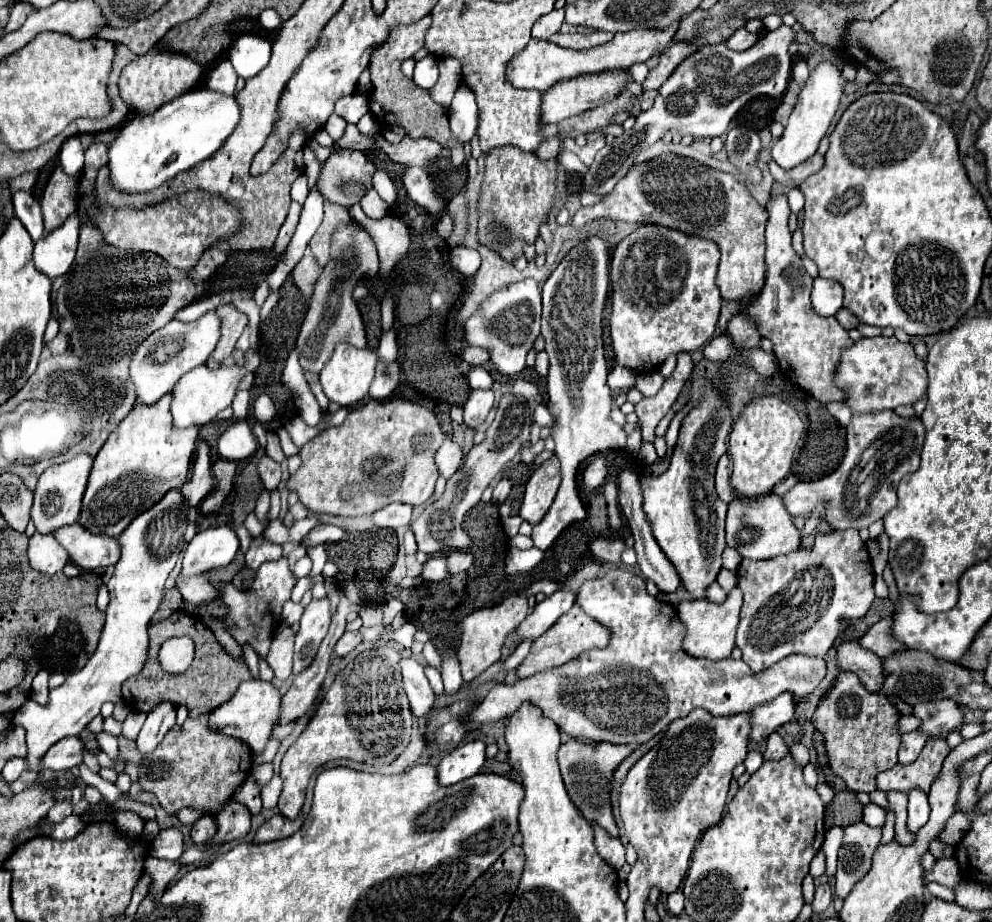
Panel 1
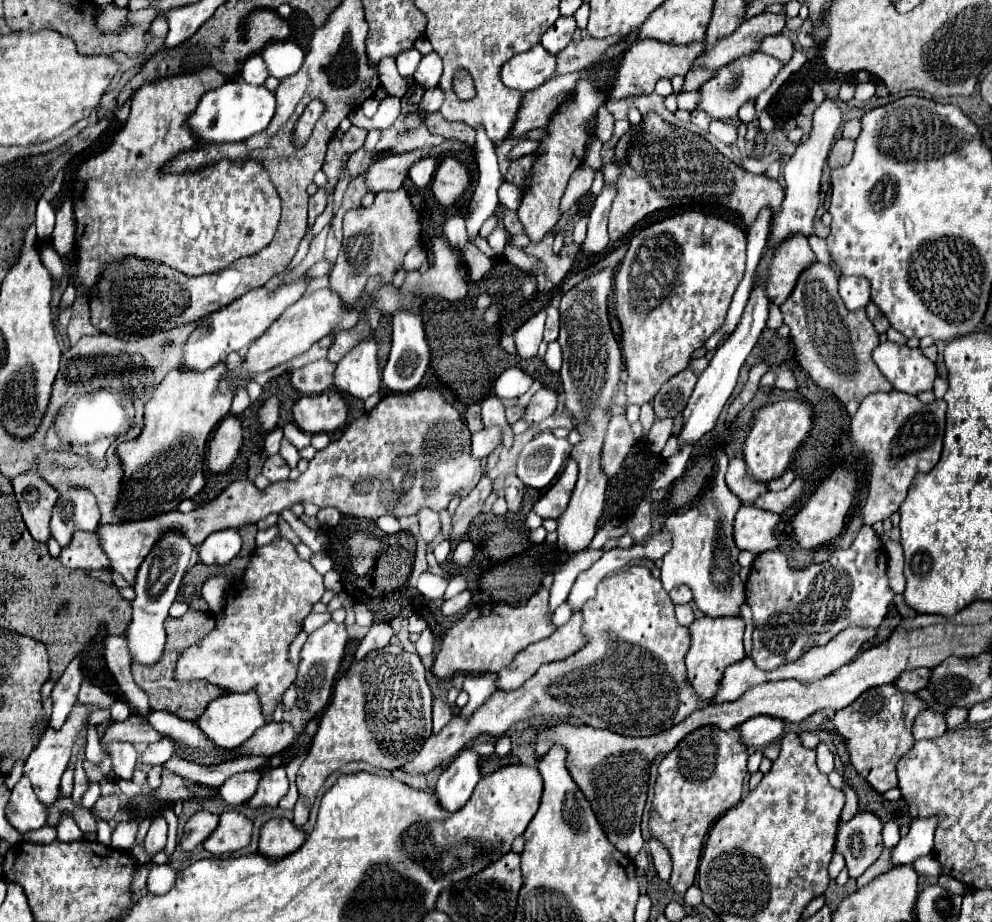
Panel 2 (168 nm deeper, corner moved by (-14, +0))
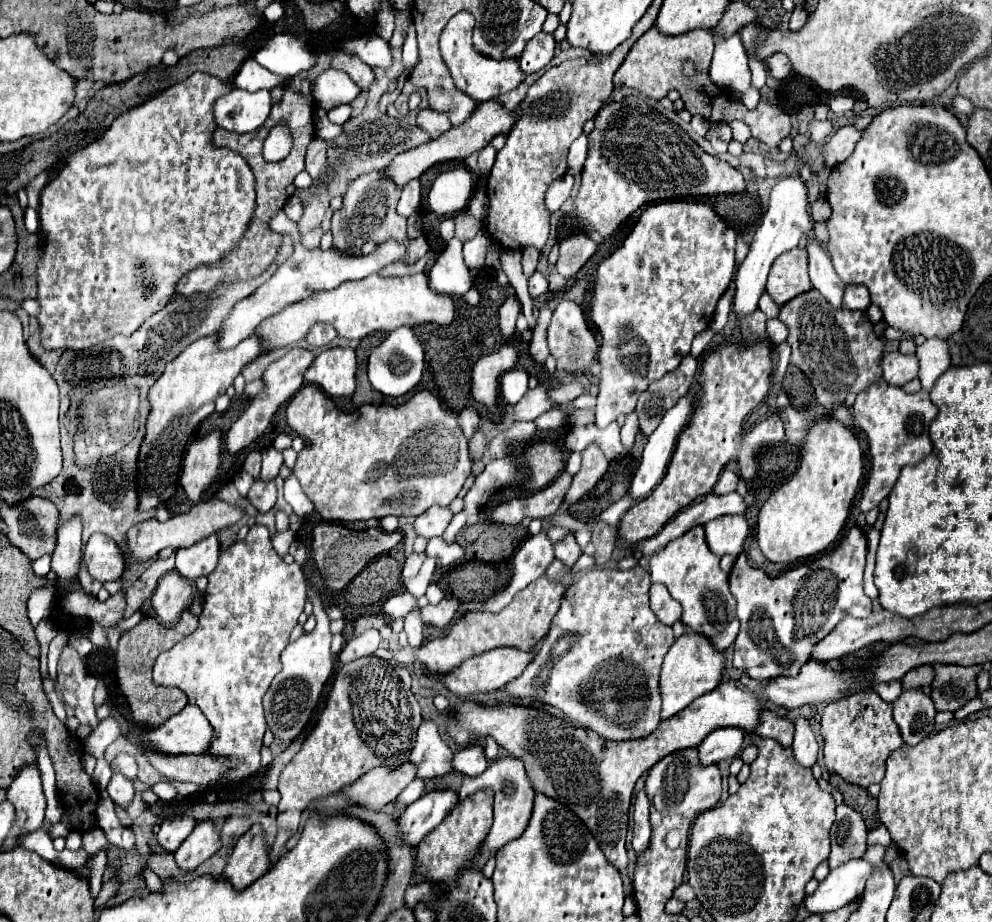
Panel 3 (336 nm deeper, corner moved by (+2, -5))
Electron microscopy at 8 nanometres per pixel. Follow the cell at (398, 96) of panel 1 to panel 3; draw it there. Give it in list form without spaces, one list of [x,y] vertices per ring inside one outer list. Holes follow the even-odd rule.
[[[430,108],[418,112],[418,126],[422,130],[428,130],[432,138],[438,138],[442,132],[446,132],[448,128],[452,128],[448,116],[444,116],[444,114],[436,112],[436,110],[430,110]]]

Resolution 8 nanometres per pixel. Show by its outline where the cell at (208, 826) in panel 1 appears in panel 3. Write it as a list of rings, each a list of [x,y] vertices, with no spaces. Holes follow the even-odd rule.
[[[174,816],[174,818],[168,818],[160,824],[156,838],[166,852],[173,853],[186,840],[186,836],[194,830],[194,826],[196,826],[196,822],[192,818]]]

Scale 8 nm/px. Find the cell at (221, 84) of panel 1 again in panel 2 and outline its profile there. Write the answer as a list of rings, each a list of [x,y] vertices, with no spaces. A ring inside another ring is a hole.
[[[250,55],[242,63],[242,69],[238,73],[240,81],[252,83],[252,85],[262,85],[266,77],[268,77],[268,71],[264,71],[264,63],[262,63],[262,59],[258,55]]]

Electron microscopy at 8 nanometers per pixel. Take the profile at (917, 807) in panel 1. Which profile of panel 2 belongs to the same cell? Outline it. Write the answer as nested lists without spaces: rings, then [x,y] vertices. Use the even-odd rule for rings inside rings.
[[[930,815],[926,819],[914,819],[914,823],[910,823],[910,833],[902,837],[900,843],[894,847],[892,863],[910,865],[914,859],[932,853],[938,823],[940,823],[938,815]]]

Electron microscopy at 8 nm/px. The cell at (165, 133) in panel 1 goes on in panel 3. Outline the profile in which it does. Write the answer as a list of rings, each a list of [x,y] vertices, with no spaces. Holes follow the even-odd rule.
[[[234,88],[214,104],[216,124],[230,132],[252,132],[262,126],[270,114],[272,98],[268,90],[246,92]]]

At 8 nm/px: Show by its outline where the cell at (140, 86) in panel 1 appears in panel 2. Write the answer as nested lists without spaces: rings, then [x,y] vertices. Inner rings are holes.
[[[206,67],[200,73],[170,75],[164,79],[156,79],[154,83],[144,83],[132,95],[130,117],[116,133],[110,147],[80,167],[72,199],[76,215],[78,253],[76,285],[82,285],[84,293],[92,291],[92,285],[104,265],[112,261],[122,261],[126,255],[160,261],[186,275],[206,275],[222,271],[238,257],[252,255],[272,241],[280,219],[280,197],[276,195],[276,189],[272,187],[268,173],[262,169],[260,163],[232,163],[224,159],[214,167],[198,173],[160,173],[160,167],[166,161],[170,161],[180,151],[188,151],[188,143],[192,143],[192,135],[184,131],[184,119],[188,119],[188,111],[196,107],[204,91],[216,89],[224,83],[226,77],[214,67]]]

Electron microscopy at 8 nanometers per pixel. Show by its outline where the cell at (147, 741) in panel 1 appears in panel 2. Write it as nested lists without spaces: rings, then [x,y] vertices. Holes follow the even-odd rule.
[[[158,739],[154,743],[150,743],[142,755],[144,763],[148,765],[162,765],[166,763],[170,757],[174,755],[174,747],[172,747],[172,741],[170,739]]]

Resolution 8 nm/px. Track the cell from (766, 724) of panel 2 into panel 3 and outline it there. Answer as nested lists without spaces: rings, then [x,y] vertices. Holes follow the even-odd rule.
[[[716,728],[712,730],[704,742],[698,744],[698,754],[700,754],[700,764],[716,764],[726,758],[734,758],[740,748],[742,748],[742,728]]]

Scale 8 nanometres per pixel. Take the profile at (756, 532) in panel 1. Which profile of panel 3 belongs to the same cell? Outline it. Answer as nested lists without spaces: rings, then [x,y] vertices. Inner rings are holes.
[[[742,514],[718,516],[716,520],[704,524],[706,542],[716,556],[734,554],[738,556],[744,550],[744,540],[748,536],[748,522]]]

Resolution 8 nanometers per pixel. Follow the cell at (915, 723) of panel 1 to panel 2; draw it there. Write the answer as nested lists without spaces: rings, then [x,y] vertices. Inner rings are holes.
[[[950,707],[950,709],[946,709],[942,715],[944,715],[944,721],[946,721],[946,727],[948,727],[948,729],[956,729],[958,725],[964,723],[964,719],[966,719],[966,715],[968,715],[968,709]]]

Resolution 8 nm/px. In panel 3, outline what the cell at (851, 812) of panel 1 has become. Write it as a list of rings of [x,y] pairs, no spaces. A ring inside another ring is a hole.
[[[830,780],[830,784],[844,794],[844,804],[848,804],[852,810],[862,814],[868,830],[874,830],[880,826],[880,820],[876,816],[876,798],[872,798],[866,788],[848,784],[844,780]]]

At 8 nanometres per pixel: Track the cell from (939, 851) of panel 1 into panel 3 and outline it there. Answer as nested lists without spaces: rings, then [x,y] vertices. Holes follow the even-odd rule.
[[[874,690],[830,702],[822,712],[820,726],[824,738],[826,768],[842,776],[846,782],[864,788],[882,780],[886,770],[886,758],[904,744],[900,728],[892,718],[892,704],[880,700]]]

